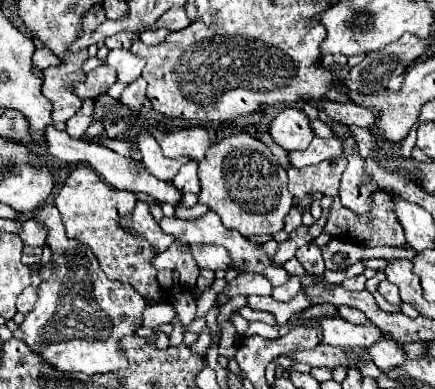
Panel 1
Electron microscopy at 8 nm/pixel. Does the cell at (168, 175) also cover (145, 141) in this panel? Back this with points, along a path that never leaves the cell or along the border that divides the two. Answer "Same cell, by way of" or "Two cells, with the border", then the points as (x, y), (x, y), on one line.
Same cell, by way of (152, 159)

